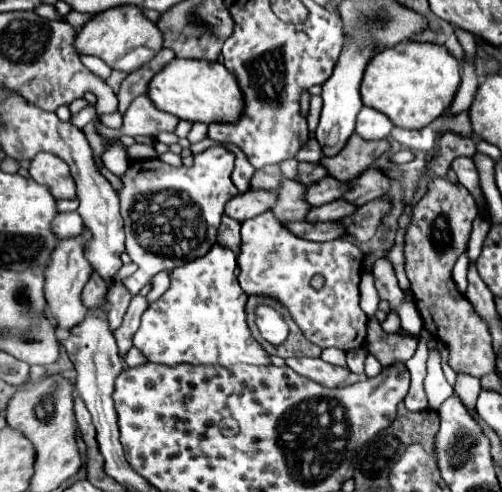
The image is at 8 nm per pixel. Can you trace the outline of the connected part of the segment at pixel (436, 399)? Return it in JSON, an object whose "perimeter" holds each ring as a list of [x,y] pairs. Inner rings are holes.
{"perimeter":[[[431,351],[429,359],[427,359],[425,393],[427,393],[431,409],[437,409],[447,397],[453,395],[453,387],[447,383],[445,375],[443,375],[443,369],[441,369],[441,359],[435,351]]]}

